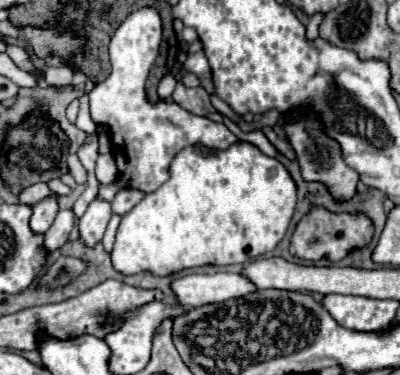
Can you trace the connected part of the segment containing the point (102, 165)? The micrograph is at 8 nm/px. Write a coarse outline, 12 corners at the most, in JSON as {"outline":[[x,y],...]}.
{"outline":[[99,156],[97,180],[117,178],[115,156]]}

